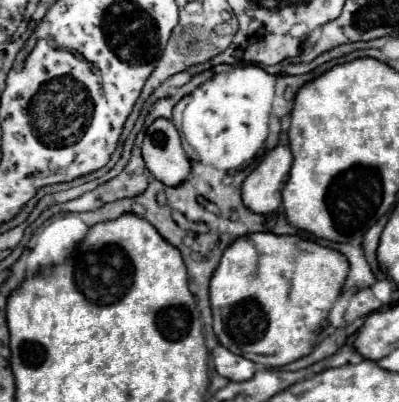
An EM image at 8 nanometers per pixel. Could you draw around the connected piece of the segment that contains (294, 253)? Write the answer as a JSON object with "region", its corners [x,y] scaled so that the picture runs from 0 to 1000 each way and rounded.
{"region":[[[642,577],[607,587],[566,617],[526,697],[536,831],[561,866],[586,881],[617,886],[642,905],[657,905],[667,915],[717,910],[782,876],[782,856],[792,851],[797,826],[822,796],[827,761],[857,731],[867,682],[867,642],[842,622],[797,612],[782,597],[757,597],[747,587],[692,587],[682,577]]]}

